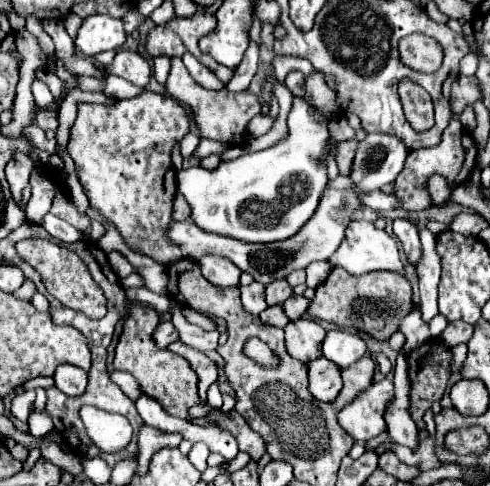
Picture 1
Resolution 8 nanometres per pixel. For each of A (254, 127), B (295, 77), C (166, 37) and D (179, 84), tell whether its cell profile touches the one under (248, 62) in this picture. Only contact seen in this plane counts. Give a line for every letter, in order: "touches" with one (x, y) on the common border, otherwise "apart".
A: apart
B: apart
C: touches (230, 78)
D: touches (234, 91)

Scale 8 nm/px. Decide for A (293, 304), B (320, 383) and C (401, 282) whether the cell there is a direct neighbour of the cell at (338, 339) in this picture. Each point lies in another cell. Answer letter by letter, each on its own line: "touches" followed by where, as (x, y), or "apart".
A: apart
B: touches (332, 361)
C: touches (347, 328)

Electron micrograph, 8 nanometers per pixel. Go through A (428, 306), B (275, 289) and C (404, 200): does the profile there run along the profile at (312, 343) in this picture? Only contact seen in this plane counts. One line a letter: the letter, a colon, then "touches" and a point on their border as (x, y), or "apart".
A: apart
B: apart
C: apart

